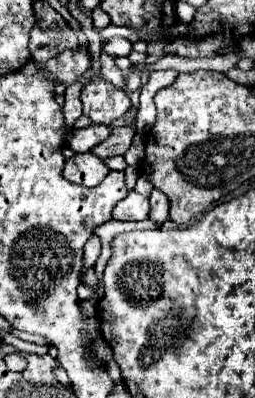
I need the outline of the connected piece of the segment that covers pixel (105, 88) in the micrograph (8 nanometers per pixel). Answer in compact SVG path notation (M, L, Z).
M101 73L89 77L89 81L81 89L83 115L87 115L93 123L111 125L115 119L125 115L131 109L131 99L123 89L113 87Z

